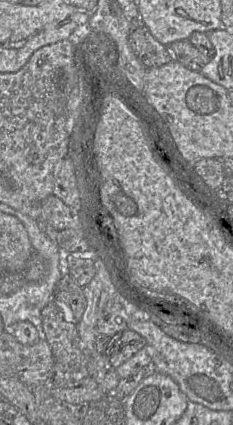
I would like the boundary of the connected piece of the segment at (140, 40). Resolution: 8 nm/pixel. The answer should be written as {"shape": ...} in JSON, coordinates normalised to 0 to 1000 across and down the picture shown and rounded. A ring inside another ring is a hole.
{"shape":[[[605,54],[575,56],[554,82],[554,104],[631,162],[687,158],[742,144],[721,108],[670,94],[639,68]]]}

